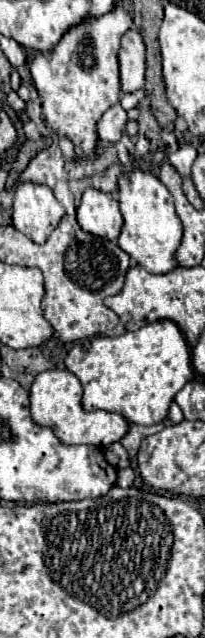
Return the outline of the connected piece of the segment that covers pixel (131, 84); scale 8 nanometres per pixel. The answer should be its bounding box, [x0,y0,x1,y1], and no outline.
[119,27,145,93]

